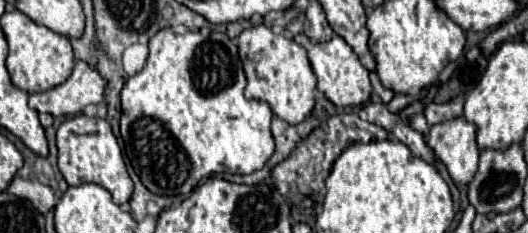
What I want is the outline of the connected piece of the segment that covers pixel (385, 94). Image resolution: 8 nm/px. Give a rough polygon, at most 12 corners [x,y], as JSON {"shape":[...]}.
{"shape":[[369,73],[373,91],[388,104],[396,93],[383,87],[378,75]]}

